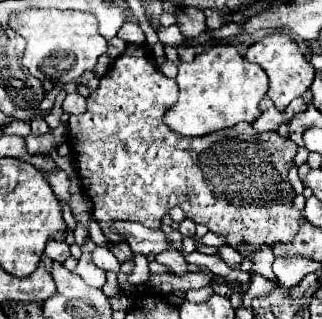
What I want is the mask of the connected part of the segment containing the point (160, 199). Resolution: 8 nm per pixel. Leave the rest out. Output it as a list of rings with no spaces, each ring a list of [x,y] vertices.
[[[128,45],[100,79],[96,93],[88,95],[88,111],[84,115],[70,115],[68,137],[78,159],[78,175],[84,177],[84,189],[94,205],[92,215],[98,219],[104,233],[112,241],[120,241],[118,235],[110,231],[112,219],[138,221],[144,227],[158,229],[160,219],[168,209],[180,207],[194,223],[204,223],[210,231],[226,235],[228,245],[234,245],[242,257],[248,257],[248,247],[240,245],[240,241],[246,241],[252,247],[292,241],[300,223],[300,211],[292,207],[294,189],[288,181],[288,171],[298,149],[296,143],[278,133],[258,133],[246,123],[198,139],[180,137],[162,121],[164,111],[170,109],[176,95],[176,81],[154,67],[144,45]]]

